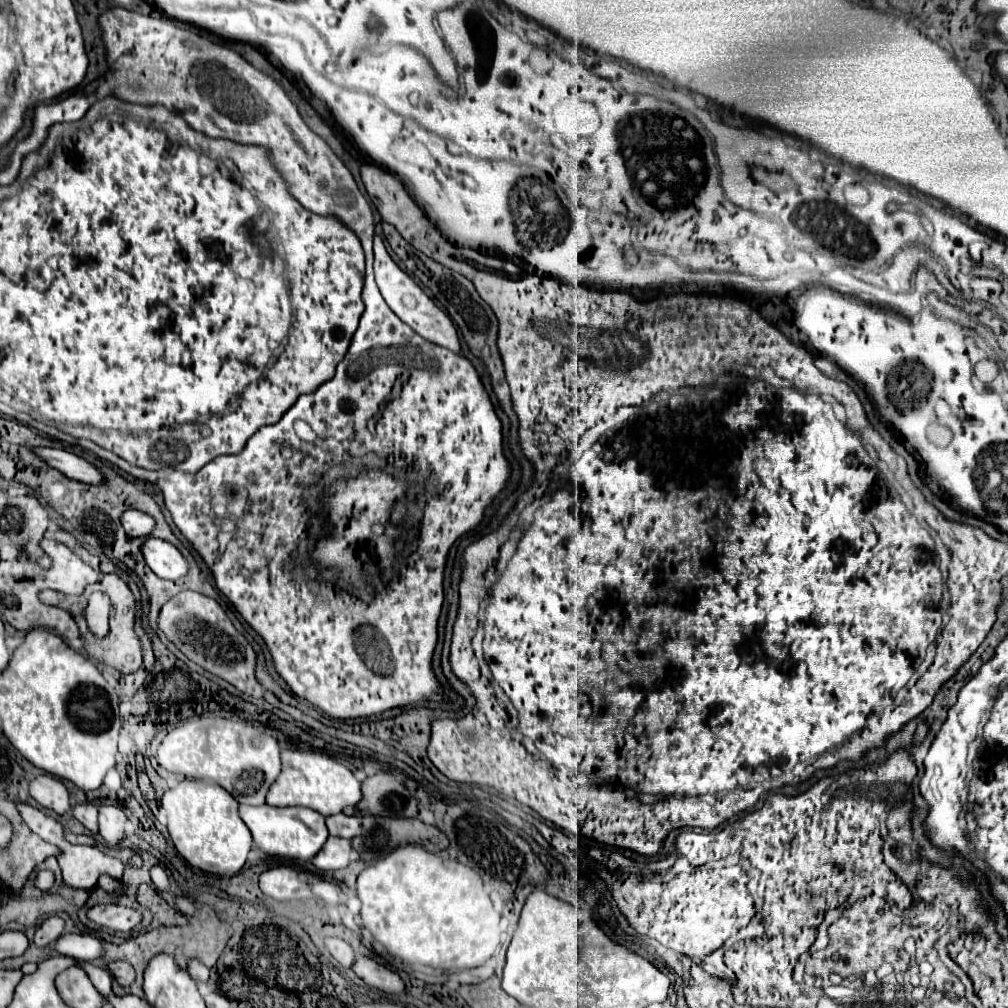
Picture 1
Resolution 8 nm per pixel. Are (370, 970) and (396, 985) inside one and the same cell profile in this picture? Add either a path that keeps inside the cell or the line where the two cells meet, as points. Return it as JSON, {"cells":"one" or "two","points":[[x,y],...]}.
{"cells":"one","points":[[383,974]]}

